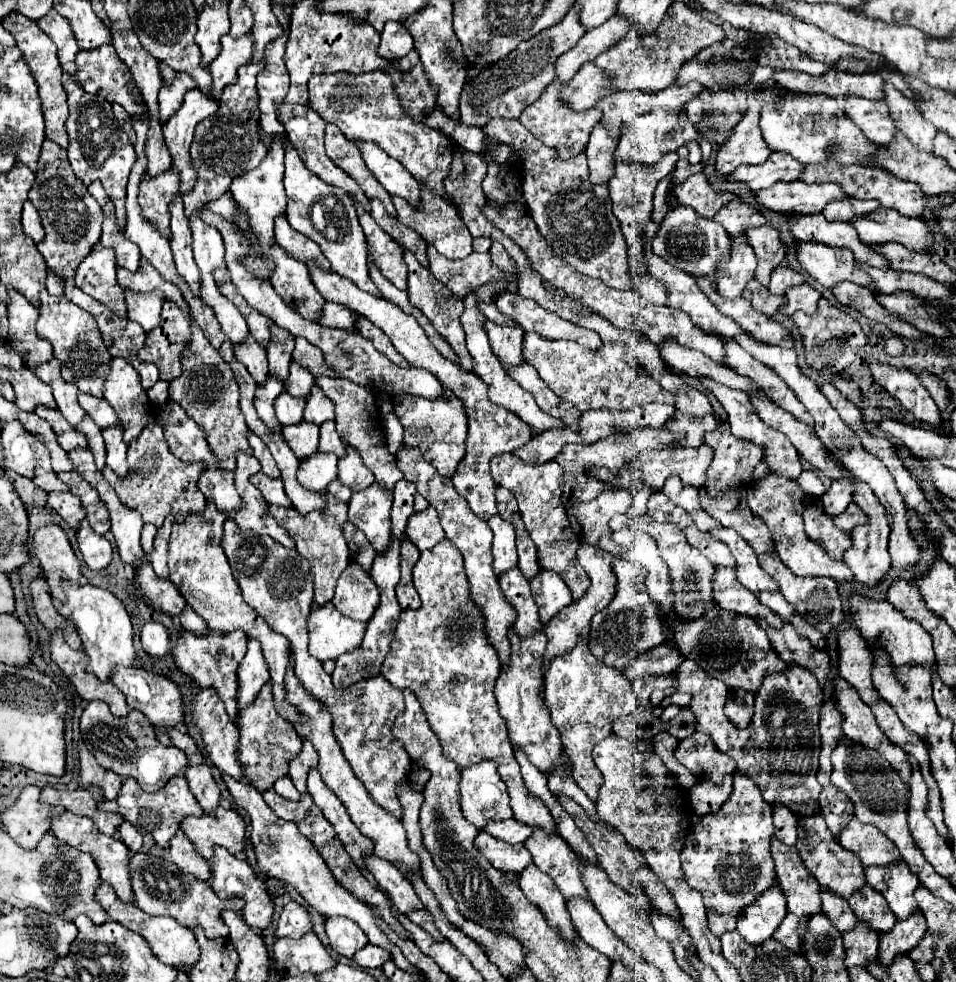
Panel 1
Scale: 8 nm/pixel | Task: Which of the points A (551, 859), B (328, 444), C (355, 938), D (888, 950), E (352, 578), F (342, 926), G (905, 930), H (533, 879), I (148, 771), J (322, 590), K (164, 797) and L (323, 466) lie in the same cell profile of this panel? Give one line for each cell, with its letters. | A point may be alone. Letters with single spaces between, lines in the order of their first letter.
A
B
C F
D G
E
H
I
J
K
L

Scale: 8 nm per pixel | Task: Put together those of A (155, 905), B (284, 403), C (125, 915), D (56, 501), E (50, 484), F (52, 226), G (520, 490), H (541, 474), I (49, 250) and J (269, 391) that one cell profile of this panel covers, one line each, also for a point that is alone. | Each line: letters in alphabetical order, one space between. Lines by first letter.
A
B
C
D
E
F I
G H
J

